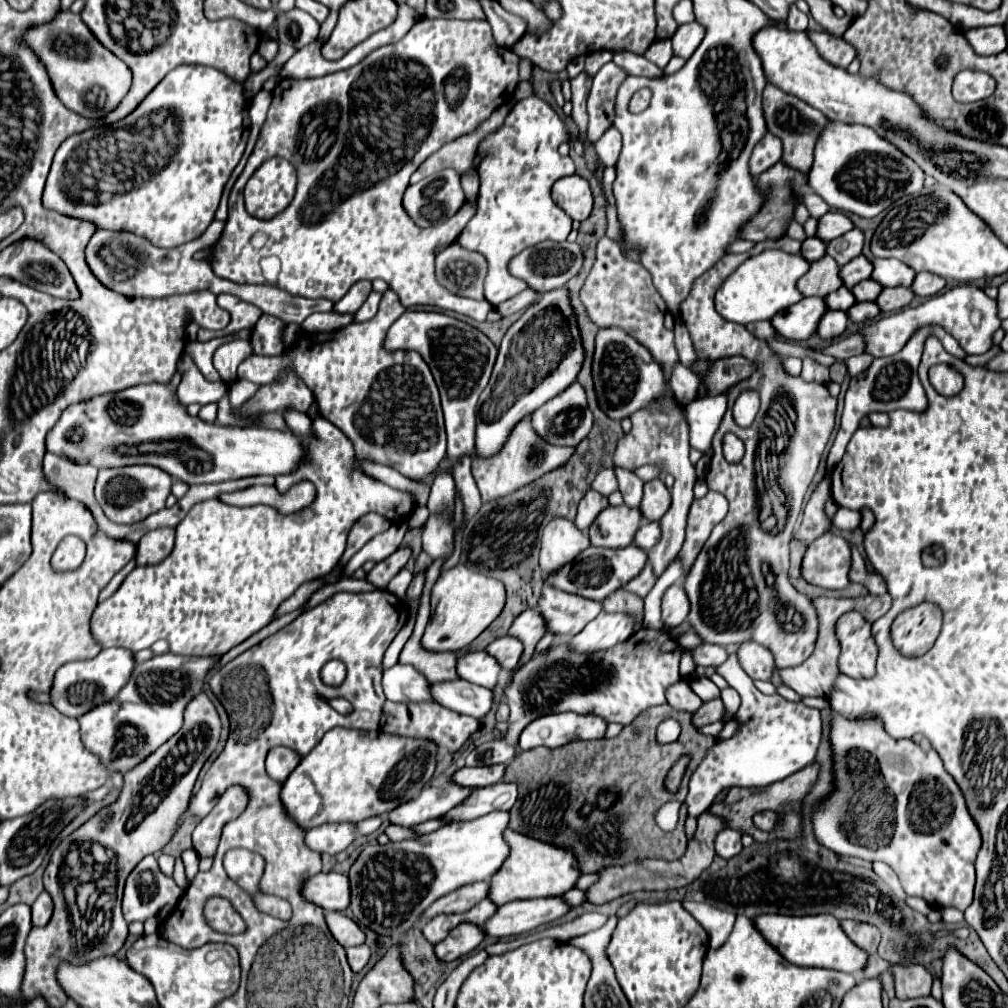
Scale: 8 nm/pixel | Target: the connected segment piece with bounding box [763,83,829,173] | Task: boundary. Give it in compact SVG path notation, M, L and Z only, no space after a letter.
M767 83L763 91L763 109L765 109L765 121L767 121L769 133L779 137L783 143L781 161L789 163L789 167L793 167L795 171L809 173L809 167L813 165L813 147L817 143L817 135L821 135L821 127L825 127L829 119L821 111L801 101L799 97L793 97L771 83Z

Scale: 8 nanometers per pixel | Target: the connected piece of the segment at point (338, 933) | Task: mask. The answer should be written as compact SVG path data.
M327 911L325 913L325 921L327 927L331 931L331 935L337 939L337 943L341 943L343 947L353 947L353 945L363 945L365 943L365 933L359 929L359 925L347 917L345 913L337 913L337 911Z

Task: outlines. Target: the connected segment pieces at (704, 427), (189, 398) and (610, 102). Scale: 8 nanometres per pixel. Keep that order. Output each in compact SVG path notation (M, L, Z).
M715 395L705 399L695 399L687 405L685 415L691 425L691 449L707 451L711 439L727 411L727 395Z
M189 355L181 357L179 373L183 373L183 381L177 387L177 397L183 405L217 403L225 393L225 383L207 383Z
M613 61L603 65L601 71L593 79L591 95L587 101L587 111L589 111L589 141L595 143L603 133L605 127L613 125L613 115L615 115L615 97L621 87L621 83L629 77L629 73L621 67L617 67Z

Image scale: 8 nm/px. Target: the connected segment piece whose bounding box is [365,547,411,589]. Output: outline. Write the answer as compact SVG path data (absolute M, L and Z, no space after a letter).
M401 547L397 549L393 555L389 555L387 559L383 559L381 563L377 563L369 573L367 573L367 581L377 587L377 589L385 589L387 583L405 567L405 563L411 557L411 547Z

